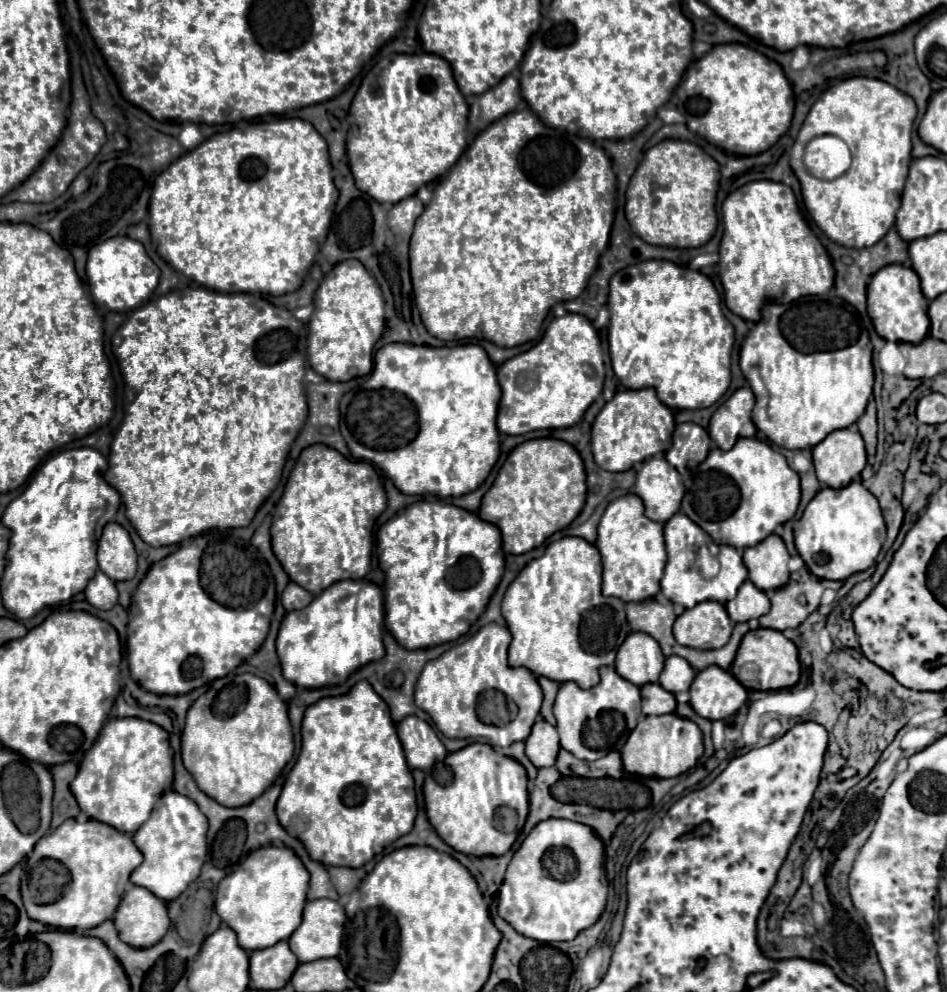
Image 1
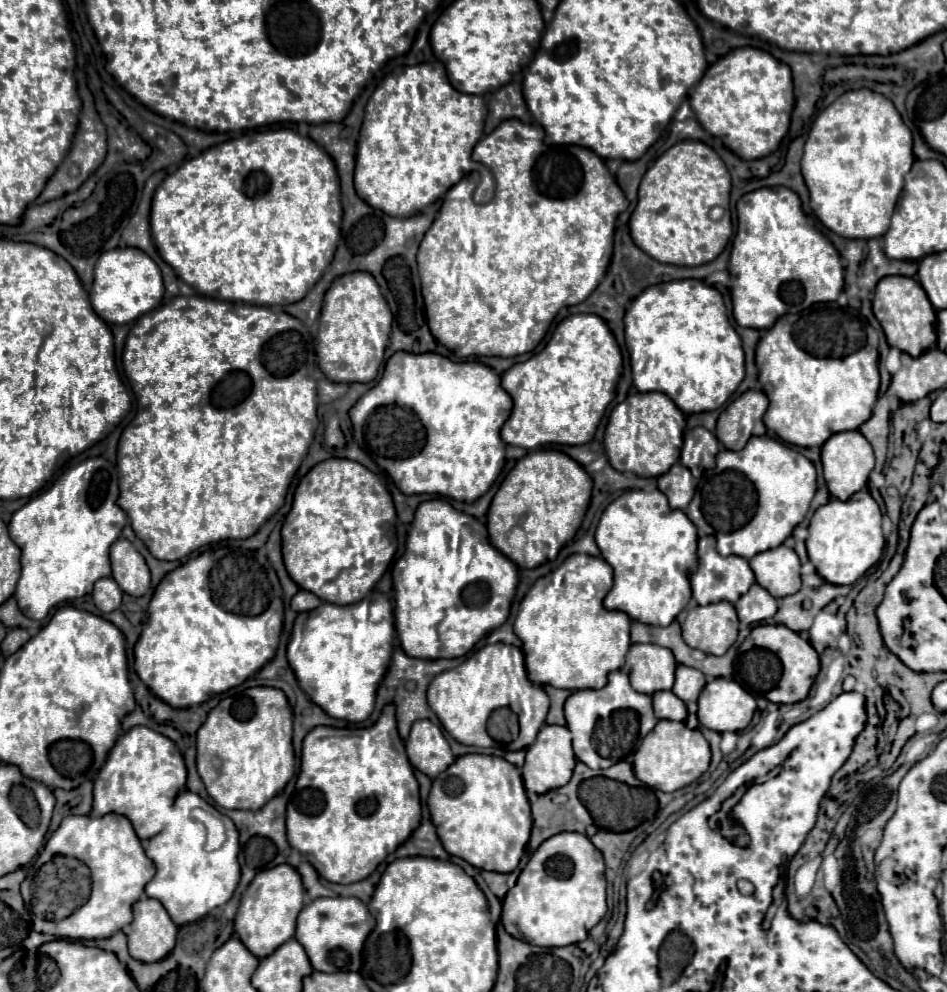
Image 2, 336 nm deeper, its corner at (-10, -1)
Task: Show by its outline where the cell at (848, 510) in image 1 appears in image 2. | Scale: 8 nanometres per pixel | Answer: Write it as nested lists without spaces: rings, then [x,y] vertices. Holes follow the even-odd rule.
[[[867,489],[851,495],[847,501],[831,499],[827,505],[821,505],[811,517],[807,537],[807,553],[817,573],[835,585],[855,583],[883,553],[881,517],[881,509]]]

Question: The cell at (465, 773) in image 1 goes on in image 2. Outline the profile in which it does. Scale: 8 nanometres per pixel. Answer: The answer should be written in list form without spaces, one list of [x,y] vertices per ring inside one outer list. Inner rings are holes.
[[[463,755],[447,767],[439,777],[433,779],[433,787],[427,799],[427,807],[437,829],[437,835],[447,853],[465,859],[473,867],[497,873],[511,873],[525,851],[531,833],[531,807],[523,787],[521,773],[515,765],[503,757],[493,755]]]

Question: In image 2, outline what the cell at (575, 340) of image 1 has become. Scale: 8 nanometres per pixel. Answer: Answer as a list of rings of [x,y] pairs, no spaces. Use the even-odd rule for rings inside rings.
[[[579,313],[563,319],[543,351],[501,375],[503,389],[513,399],[511,417],[503,425],[503,441],[525,449],[547,443],[583,445],[591,441],[613,399],[621,363],[619,345],[601,317]]]

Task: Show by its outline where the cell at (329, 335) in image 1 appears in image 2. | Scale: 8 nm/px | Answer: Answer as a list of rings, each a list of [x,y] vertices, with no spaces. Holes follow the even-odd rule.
[[[367,271],[337,277],[325,293],[319,317],[317,363],[327,379],[335,383],[369,383],[377,377],[391,333],[391,311],[377,281]]]

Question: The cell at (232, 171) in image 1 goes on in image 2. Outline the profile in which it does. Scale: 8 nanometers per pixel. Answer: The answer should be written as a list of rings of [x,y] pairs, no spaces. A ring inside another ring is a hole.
[[[277,129],[277,131],[249,131],[237,139],[231,139],[201,151],[197,157],[189,159],[181,165],[173,175],[165,177],[163,183],[157,187],[151,205],[151,233],[155,247],[159,249],[161,257],[175,269],[175,273],[195,287],[199,293],[207,297],[215,297],[219,301],[243,301],[251,305],[289,305],[301,301],[307,291],[319,281],[323,271],[329,267],[337,241],[339,241],[339,227],[341,227],[341,189],[339,177],[333,159],[321,149],[315,141],[291,131],[291,129]]]

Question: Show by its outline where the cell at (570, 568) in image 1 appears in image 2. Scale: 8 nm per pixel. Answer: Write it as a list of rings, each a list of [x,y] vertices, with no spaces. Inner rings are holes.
[[[575,553],[569,555],[555,571],[537,579],[519,603],[515,619],[515,635],[523,641],[527,675],[537,685],[555,685],[557,689],[601,689],[607,685],[607,675],[621,669],[631,647],[629,625],[631,619],[623,611],[609,611],[603,605],[607,591],[613,587],[613,569],[601,557]]]

